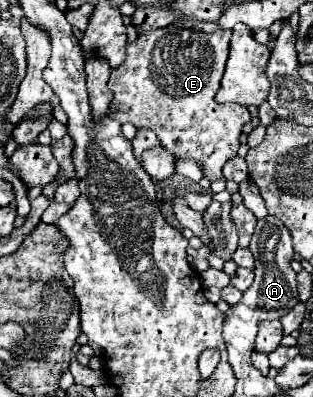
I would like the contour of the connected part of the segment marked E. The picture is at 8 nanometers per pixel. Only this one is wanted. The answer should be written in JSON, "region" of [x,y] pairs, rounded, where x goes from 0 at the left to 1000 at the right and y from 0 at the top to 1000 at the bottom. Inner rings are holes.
{"region":[[[559,53],[514,73],[482,73],[444,88],[438,108],[406,113],[399,154],[355,179],[348,224],[361,254],[348,264],[348,295],[380,310],[425,310],[438,325],[482,325],[514,365],[565,401],[610,401],[649,426],[649,446],[668,456],[712,451],[712,416],[757,390],[764,340],[783,310],[802,305],[789,270],[764,259],[693,259],[687,239],[706,219],[719,154],[732,139],[738,78],[706,73],[681,53]]]}

